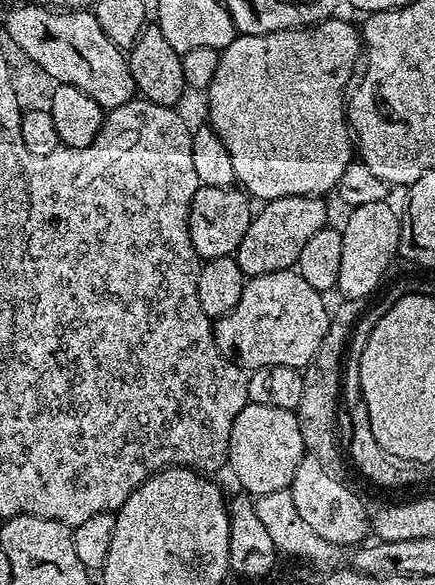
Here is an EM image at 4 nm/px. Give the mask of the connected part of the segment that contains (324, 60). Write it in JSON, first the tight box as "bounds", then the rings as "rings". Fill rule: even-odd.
{"bounds":[205,18,364,201],"rings":[[[339,18],[325,19],[322,23],[314,23],[312,27],[295,27],[292,31],[274,31],[264,35],[236,34],[234,41],[219,53],[217,73],[205,92],[207,115],[211,118],[208,119],[209,125],[215,130],[217,137],[221,137],[225,149],[229,149],[236,184],[246,191],[252,200],[266,201],[268,199],[280,199],[281,197],[297,197],[298,195],[326,196],[326,191],[334,192],[338,188],[341,175],[353,162],[353,136],[351,134],[351,124],[347,121],[345,96],[352,86],[351,74],[354,73],[355,66],[357,66],[357,71],[361,63],[361,56],[364,54],[363,36],[356,24],[354,27],[349,20]]]}

